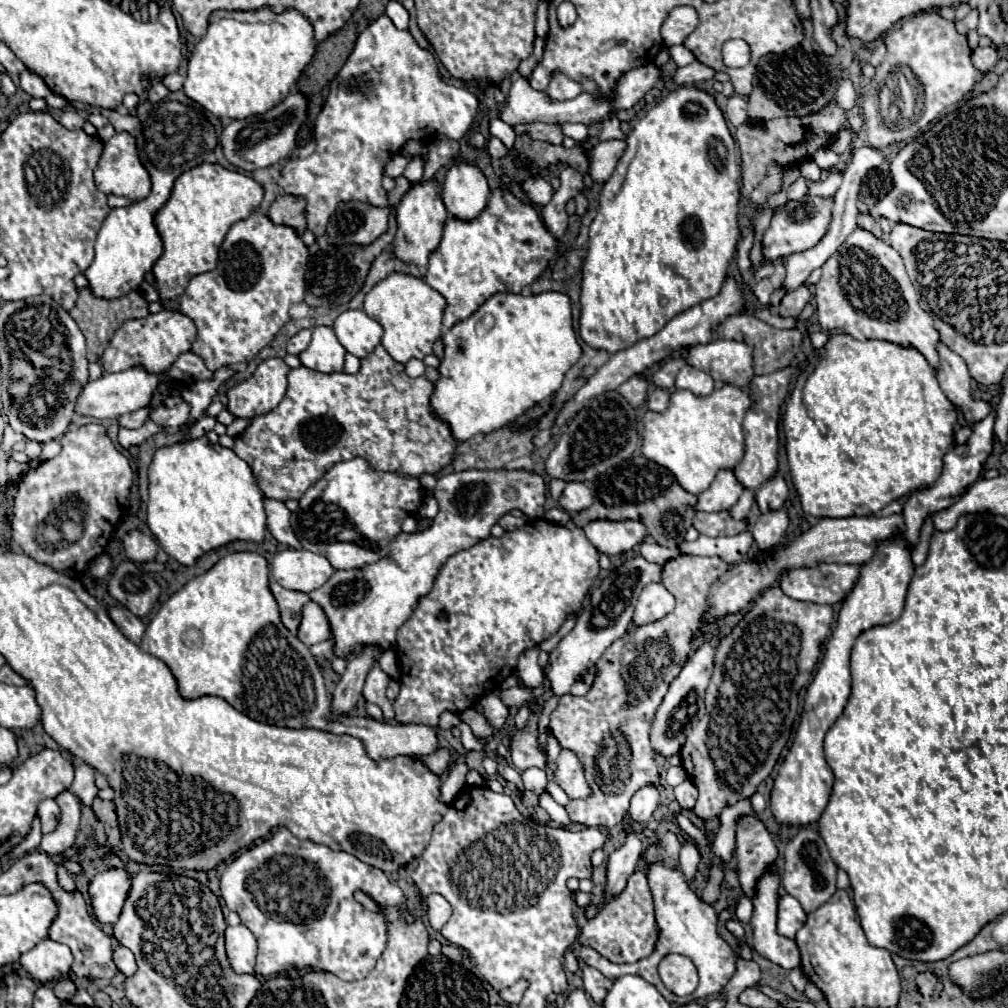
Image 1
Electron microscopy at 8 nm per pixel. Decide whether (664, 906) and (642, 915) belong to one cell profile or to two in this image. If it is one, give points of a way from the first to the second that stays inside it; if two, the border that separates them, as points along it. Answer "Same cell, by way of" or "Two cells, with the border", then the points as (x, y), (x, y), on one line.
Two cells, with the border (584, 947), (595, 949), (599, 955), (616, 964), (636, 963), (641, 959), (647, 958), (654, 951), (658, 929), (654, 916), (653, 898), (645, 871)

